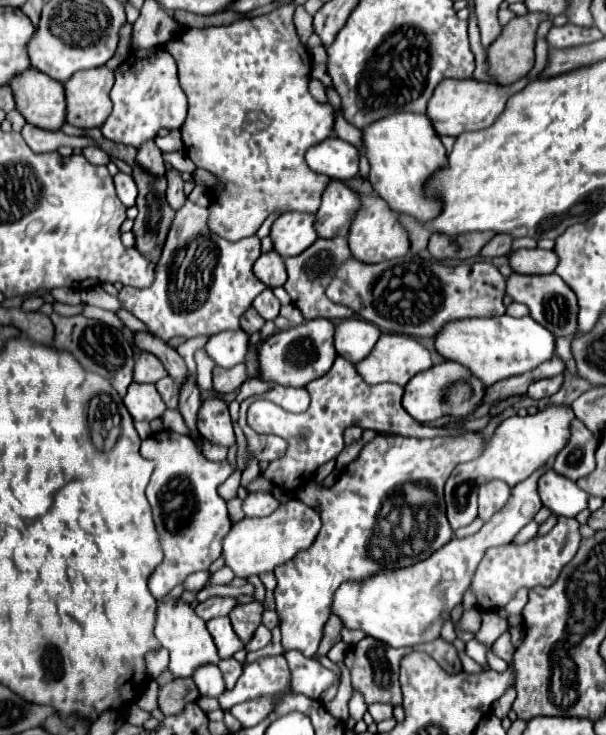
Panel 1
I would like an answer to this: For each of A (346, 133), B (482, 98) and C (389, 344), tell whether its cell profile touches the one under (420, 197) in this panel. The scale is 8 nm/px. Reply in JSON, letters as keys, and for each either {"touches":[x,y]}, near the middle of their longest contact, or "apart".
{"A":{"touches":[363,142]},"B":{"touches":[432,125]},"C":"apart"}

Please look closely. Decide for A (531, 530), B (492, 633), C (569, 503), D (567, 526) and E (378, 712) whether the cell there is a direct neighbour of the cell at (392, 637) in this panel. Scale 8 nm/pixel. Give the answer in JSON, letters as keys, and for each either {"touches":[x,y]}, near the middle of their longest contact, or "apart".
{"A":{"touches":[520,529]},"B":"apart","C":{"touches":[536,487]},"D":{"touches":[483,558]},"E":"apart"}

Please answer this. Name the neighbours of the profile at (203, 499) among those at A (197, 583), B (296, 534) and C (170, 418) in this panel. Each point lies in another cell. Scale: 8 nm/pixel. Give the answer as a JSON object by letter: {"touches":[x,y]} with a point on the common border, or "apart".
{"A":{"touches":[193,572]},"B":{"touches":[223,539]},"C":{"touches":[177,433]}}

